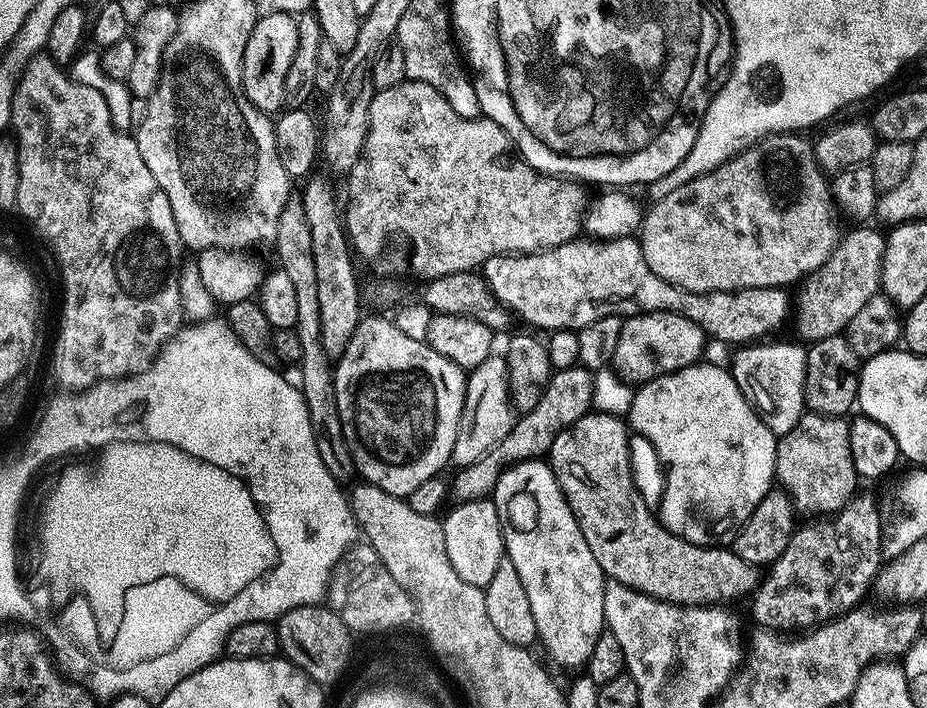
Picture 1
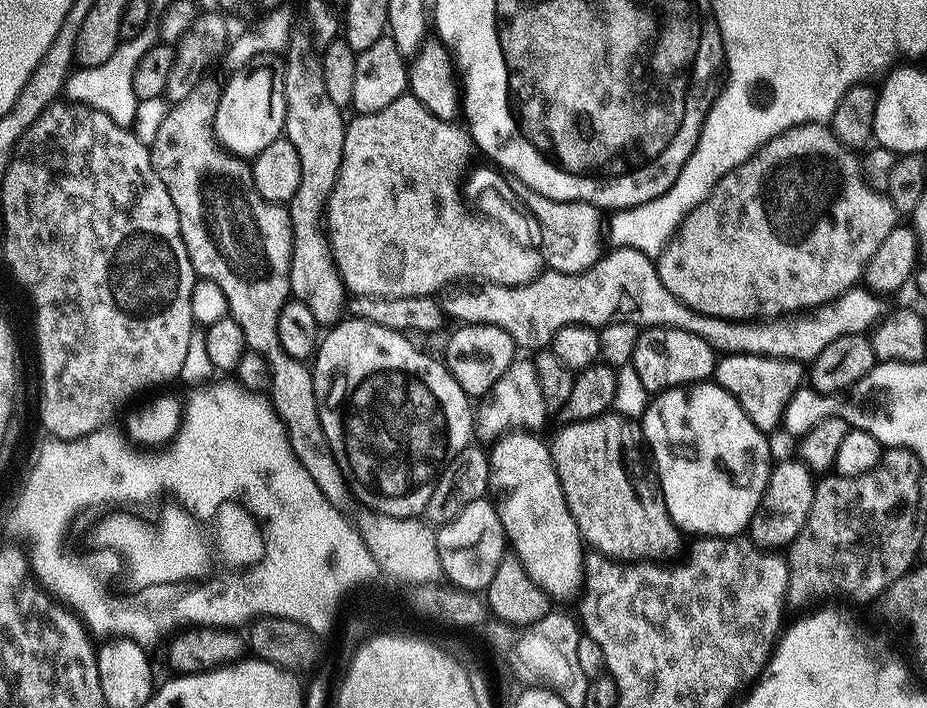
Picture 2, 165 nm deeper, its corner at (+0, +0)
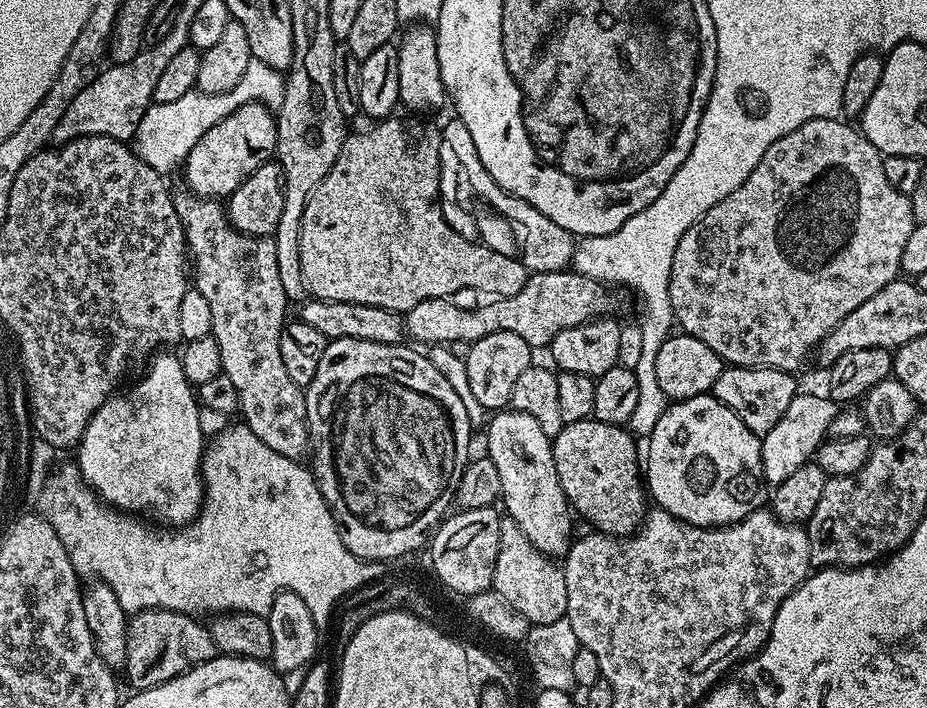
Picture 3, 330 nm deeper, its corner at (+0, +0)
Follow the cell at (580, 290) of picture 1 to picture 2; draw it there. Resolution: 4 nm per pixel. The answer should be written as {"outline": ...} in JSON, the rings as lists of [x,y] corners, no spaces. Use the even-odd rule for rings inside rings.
{"outline":[[[613,247],[611,249],[612,253],[607,256],[607,254],[601,255],[596,263],[591,267],[586,269],[582,273],[558,273],[551,270],[545,270],[541,272],[540,276],[536,280],[531,280],[528,284],[522,284],[519,286],[508,286],[503,289],[504,300],[508,304],[492,304],[492,300],[488,296],[484,296],[479,300],[472,292],[460,292],[457,294],[453,300],[443,301],[443,308],[447,312],[449,317],[454,316],[456,319],[460,320],[458,322],[463,322],[464,324],[489,324],[490,326],[498,326],[502,330],[506,330],[506,334],[510,334],[510,338],[513,340],[517,346],[521,349],[532,348],[531,350],[544,350],[551,345],[554,334],[558,334],[558,330],[562,330],[562,326],[570,326],[571,324],[587,324],[589,326],[603,326],[608,324],[608,316],[612,316],[612,312],[626,300],[626,298],[636,298],[638,304],[640,304],[640,312],[644,316],[644,326],[663,326],[666,323],[666,318],[668,318],[668,308],[676,308],[676,304],[672,304],[672,299],[669,299],[668,292],[662,290],[662,278],[656,280],[657,276],[653,273],[656,271],[656,265],[654,263],[653,257],[642,254],[638,250],[633,248],[617,248]]]}

